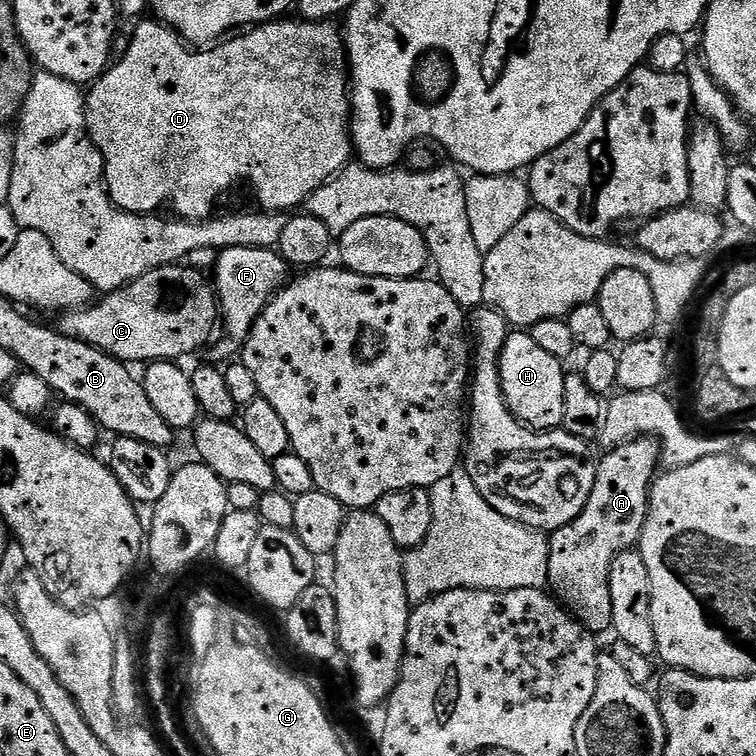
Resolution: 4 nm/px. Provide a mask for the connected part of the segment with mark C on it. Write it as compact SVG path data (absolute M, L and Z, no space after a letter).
M180 264L155 268L150 274L142 274L142 278L130 282L125 288L101 295L86 308L61 315L59 331L70 338L86 342L129 366L144 366L157 360L183 361L183 356L192 356L199 348L213 343L212 331L215 328L217 331L218 321L222 316L218 293L210 283L209 277L207 280L204 276L207 275L201 269Z

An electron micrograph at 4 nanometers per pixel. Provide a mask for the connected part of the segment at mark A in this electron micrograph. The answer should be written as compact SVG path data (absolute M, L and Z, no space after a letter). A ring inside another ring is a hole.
M640 436L615 445L608 452L597 463L594 490L582 514L573 523L557 528L549 539L549 585L556 590L557 599L593 634L612 628L610 572L618 555L640 543L663 445L657 437Z

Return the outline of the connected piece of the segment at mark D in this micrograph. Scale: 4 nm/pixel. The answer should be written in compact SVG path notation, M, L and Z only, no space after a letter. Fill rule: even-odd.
M144 18L135 25L136 36L144 44L149 44L144 60L134 49L128 48L124 57L117 59L108 71L91 85L87 93L87 126L88 134L93 144L104 156L104 170L108 194L112 203L124 212L141 214L156 214L163 204L172 204L177 217L186 220L206 220L213 215L216 203L227 194L231 188L236 188L240 180L252 187L261 209L266 212L288 214L299 206L307 205L310 197L321 188L327 180L333 180L338 173L348 167L354 156L353 125L350 117L353 115L353 105L350 103L350 61L346 55L346 40L332 22L313 22L303 18L288 20L277 18L266 24L257 24L209 47L207 50L193 50L184 37L179 36L174 29L159 19Z

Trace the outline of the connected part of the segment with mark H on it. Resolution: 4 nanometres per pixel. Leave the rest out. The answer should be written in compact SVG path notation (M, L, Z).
M527 331L511 333L500 352L500 381L504 397L512 415L524 425L538 432L551 432L564 423L566 414L565 365L554 354L546 354Z

